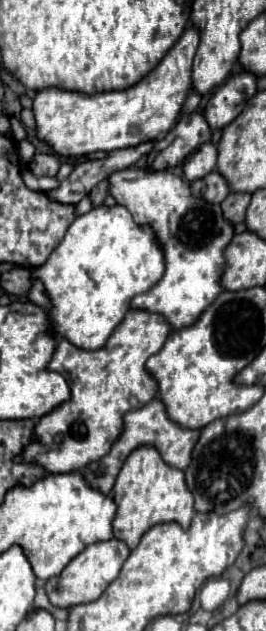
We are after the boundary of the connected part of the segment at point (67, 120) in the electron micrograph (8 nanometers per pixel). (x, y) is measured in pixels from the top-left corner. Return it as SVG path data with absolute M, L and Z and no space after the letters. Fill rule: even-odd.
M187 27L161 63L137 85L123 91L95 95L61 91L55 87L37 91L33 117L37 139L47 143L59 157L85 157L95 151L135 147L145 141L159 141L175 125L185 97L191 91L191 63L199 45L199 31Z

